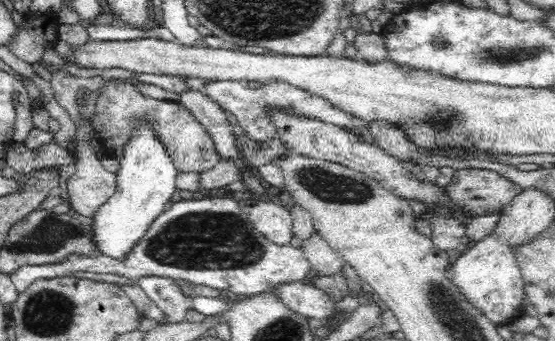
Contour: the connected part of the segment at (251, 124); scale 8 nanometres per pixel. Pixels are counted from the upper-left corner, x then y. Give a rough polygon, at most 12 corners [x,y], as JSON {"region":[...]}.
{"region":[[280,79],[212,80],[203,91],[258,145],[272,112],[339,126],[377,146],[368,124]]}

